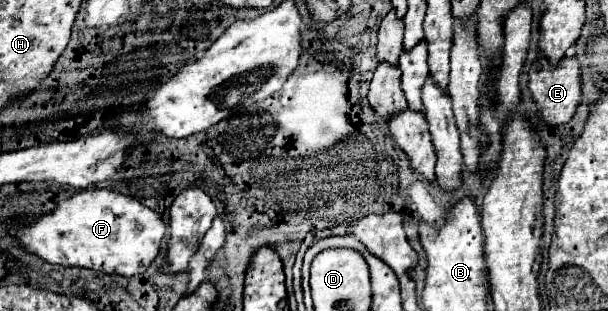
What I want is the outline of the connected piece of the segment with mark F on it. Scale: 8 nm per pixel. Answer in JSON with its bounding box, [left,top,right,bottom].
[17,189,165,277]

